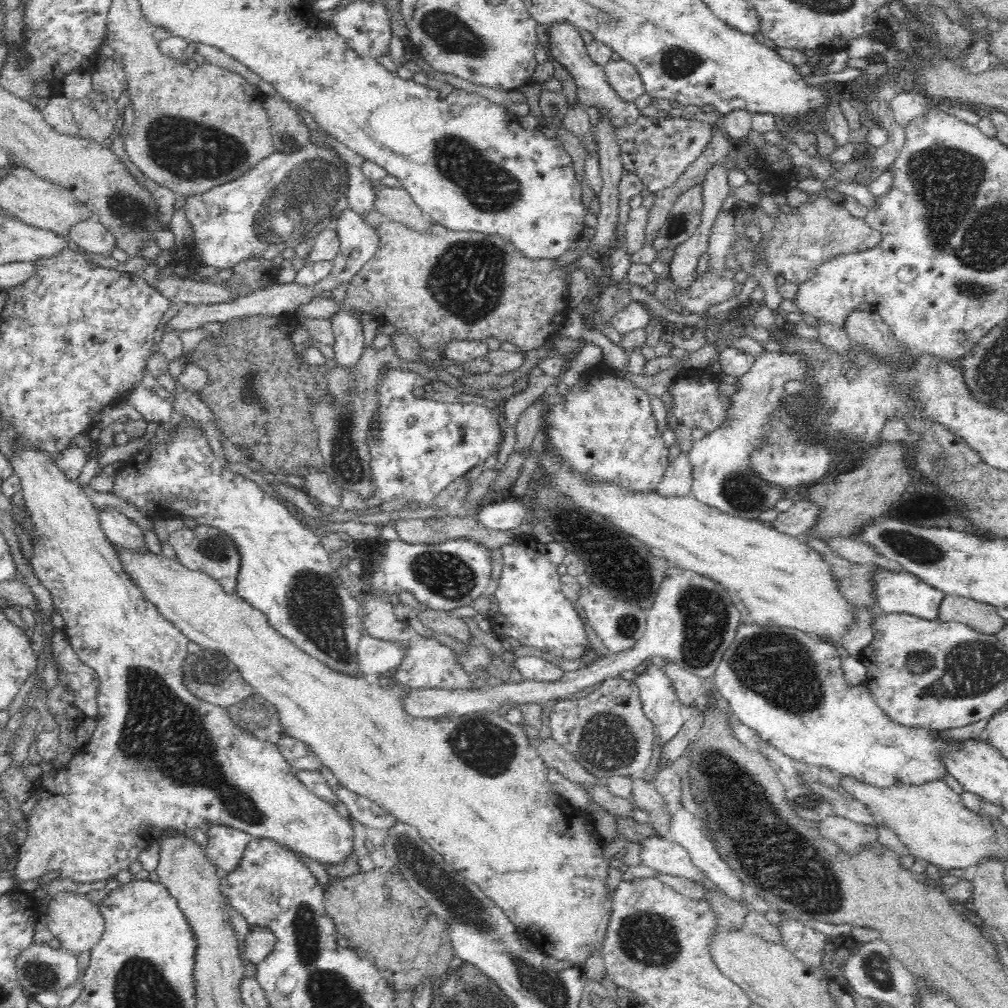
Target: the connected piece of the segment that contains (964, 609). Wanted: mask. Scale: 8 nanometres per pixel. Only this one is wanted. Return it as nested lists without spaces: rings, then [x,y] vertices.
[[[954,594],[945,595],[938,618],[946,622],[958,621],[989,635],[996,635],[1007,623],[994,605]]]

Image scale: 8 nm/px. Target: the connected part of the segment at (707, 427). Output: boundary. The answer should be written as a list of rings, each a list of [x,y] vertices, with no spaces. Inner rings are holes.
[[[707,370],[684,371],[680,372],[670,386],[667,392],[674,398],[674,418],[677,424],[687,426],[690,430],[704,430],[707,434],[726,429],[729,425],[729,412],[733,407],[733,397],[728,394],[718,395],[718,385],[720,380],[718,376]]]

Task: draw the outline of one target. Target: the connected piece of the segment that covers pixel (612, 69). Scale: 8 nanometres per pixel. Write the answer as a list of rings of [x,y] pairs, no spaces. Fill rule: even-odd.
[[[610,60],[603,69],[614,93],[627,103],[638,100],[642,94],[646,93],[646,87],[638,69],[627,60]]]

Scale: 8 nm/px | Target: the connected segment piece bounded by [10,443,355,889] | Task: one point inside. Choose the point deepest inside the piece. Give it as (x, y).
(159, 759)

